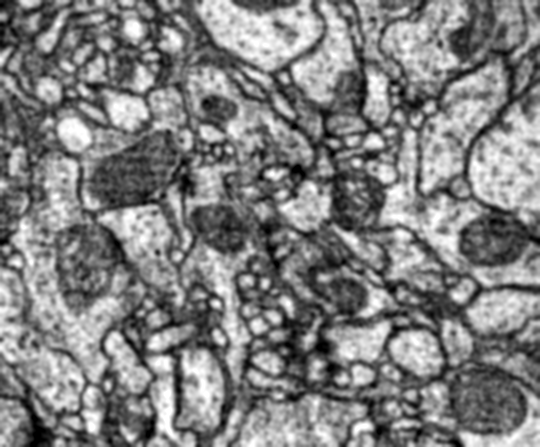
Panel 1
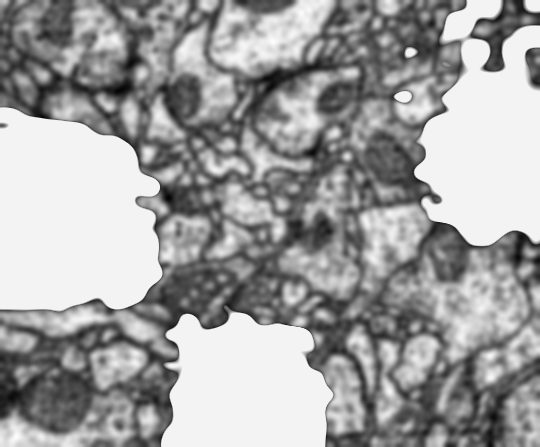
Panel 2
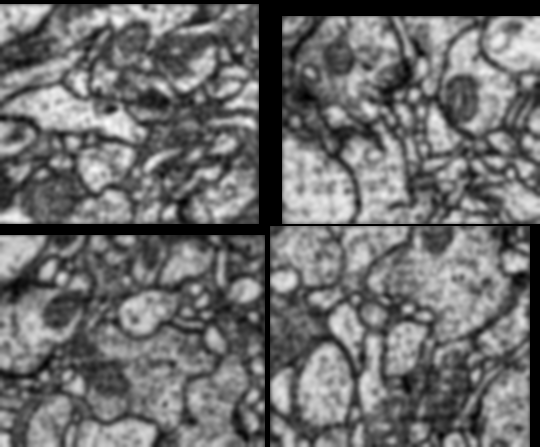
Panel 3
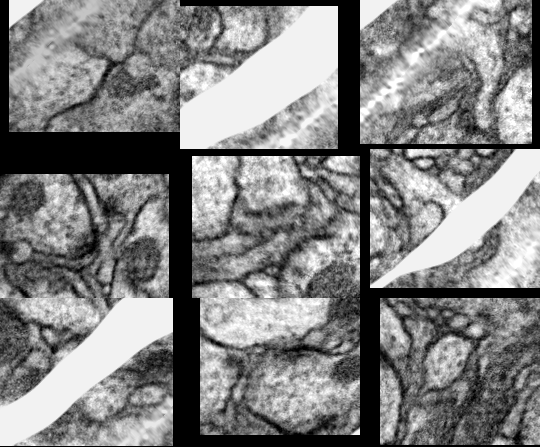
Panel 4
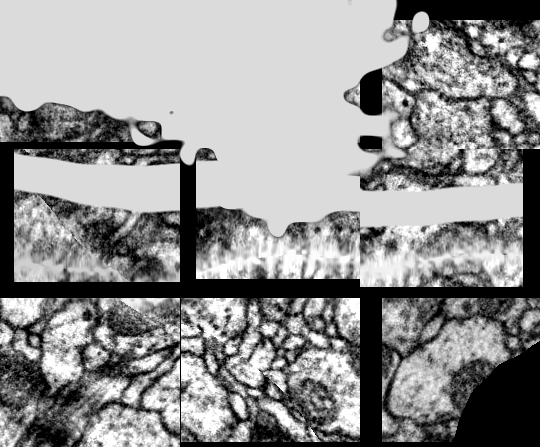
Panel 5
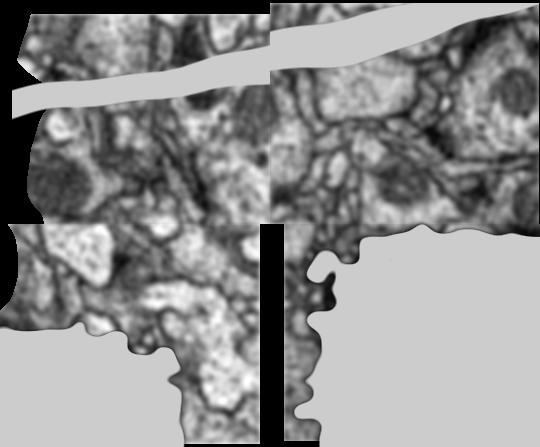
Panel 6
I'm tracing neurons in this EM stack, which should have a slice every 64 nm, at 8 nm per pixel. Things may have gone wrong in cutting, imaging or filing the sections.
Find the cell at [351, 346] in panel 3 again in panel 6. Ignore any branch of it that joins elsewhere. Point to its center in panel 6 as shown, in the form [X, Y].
[182, 298]

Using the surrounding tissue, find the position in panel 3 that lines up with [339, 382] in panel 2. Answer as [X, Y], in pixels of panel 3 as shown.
[326, 367]

